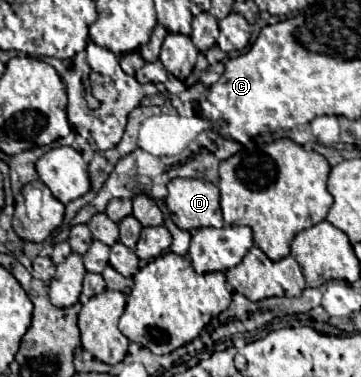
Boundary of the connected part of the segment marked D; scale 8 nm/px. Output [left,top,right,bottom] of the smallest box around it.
[166,178,224,230]

